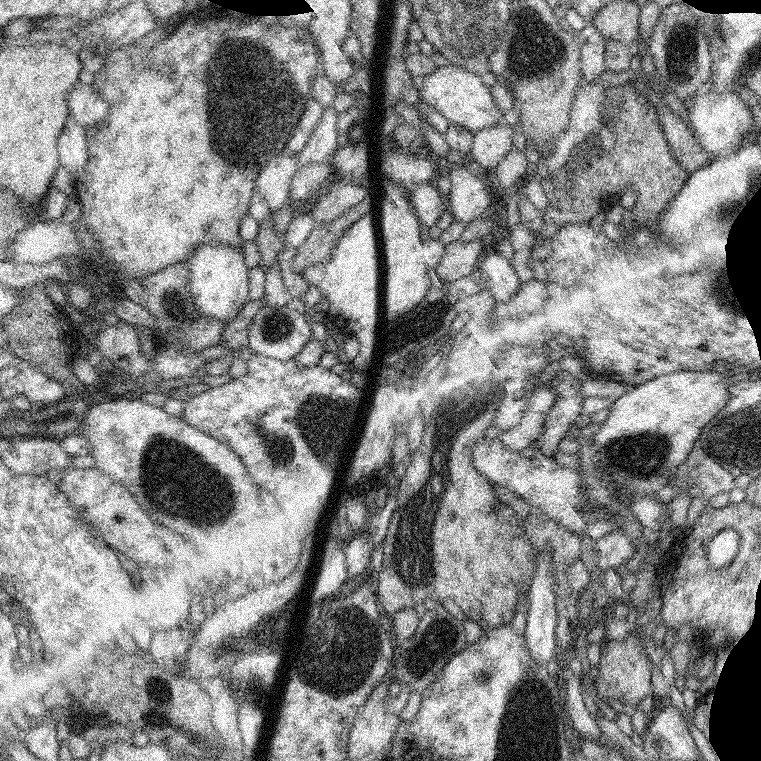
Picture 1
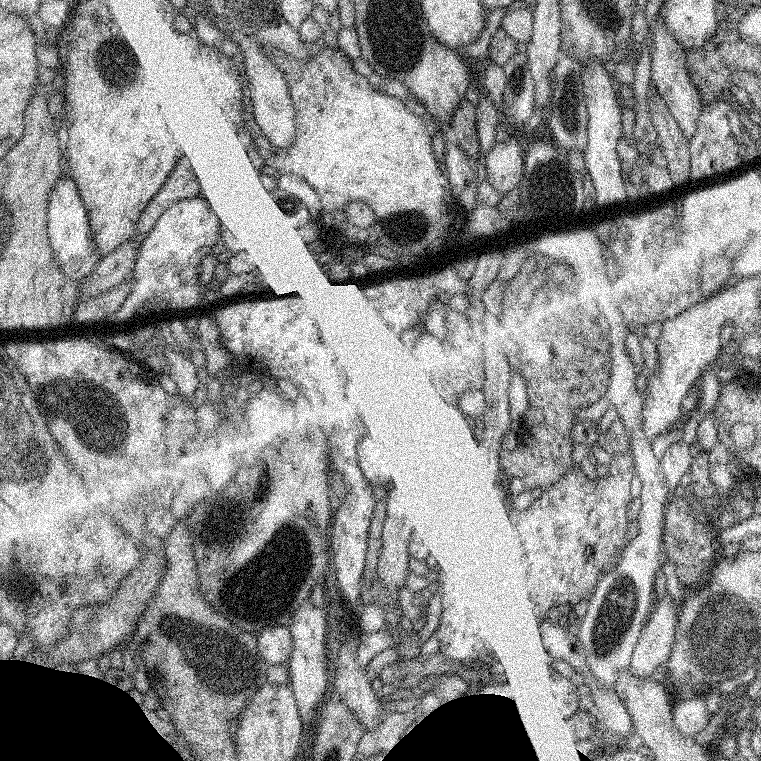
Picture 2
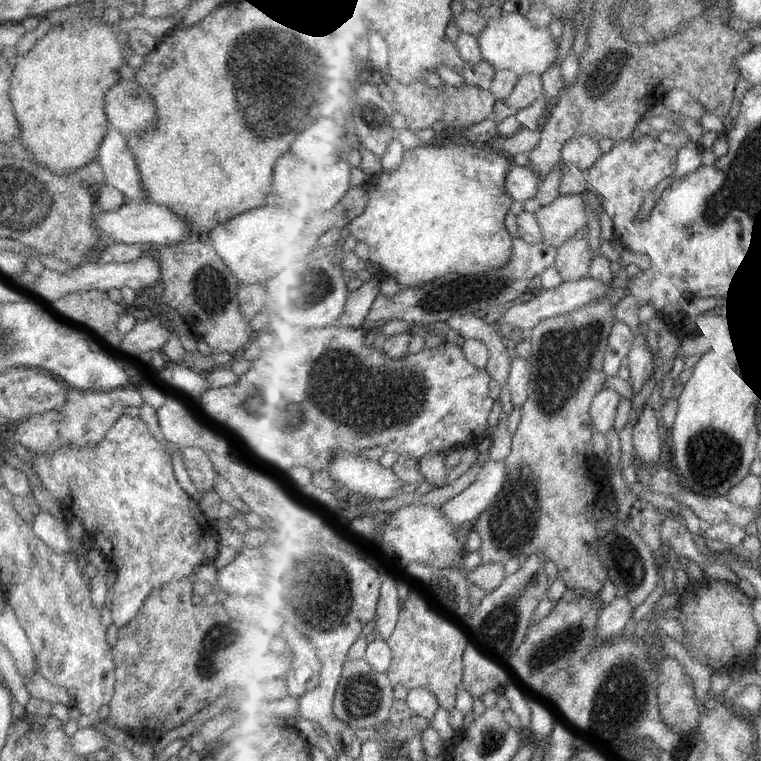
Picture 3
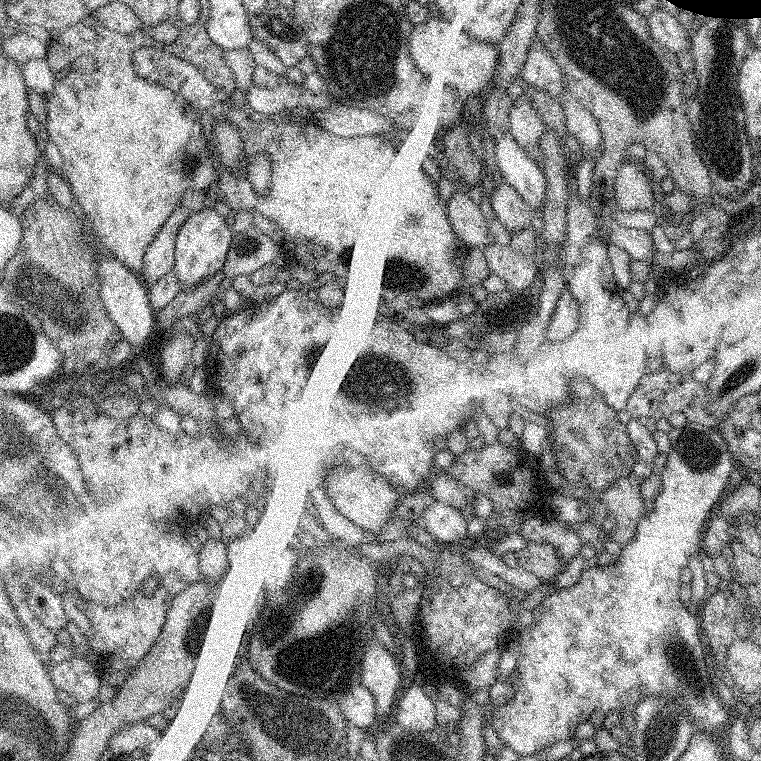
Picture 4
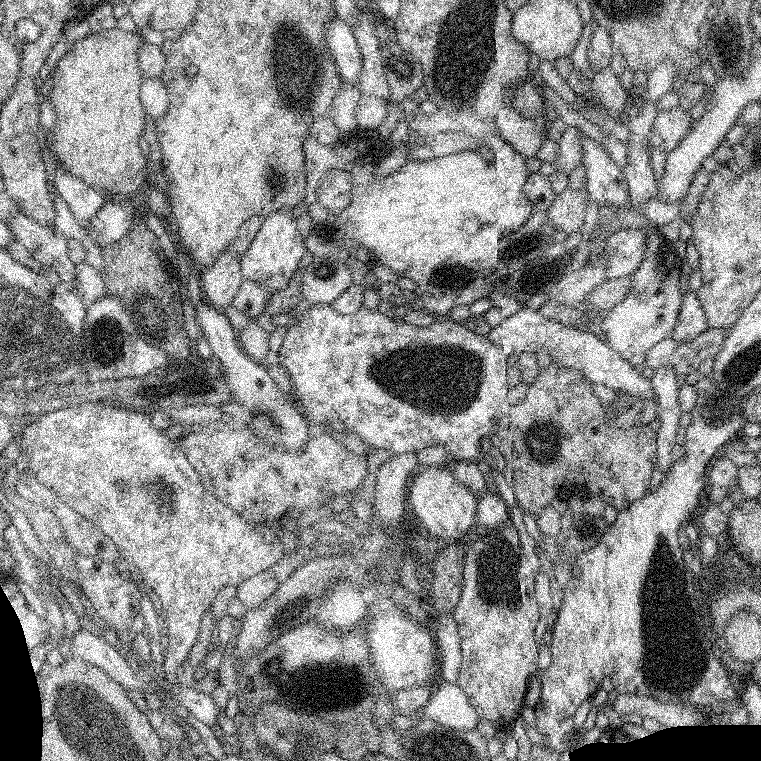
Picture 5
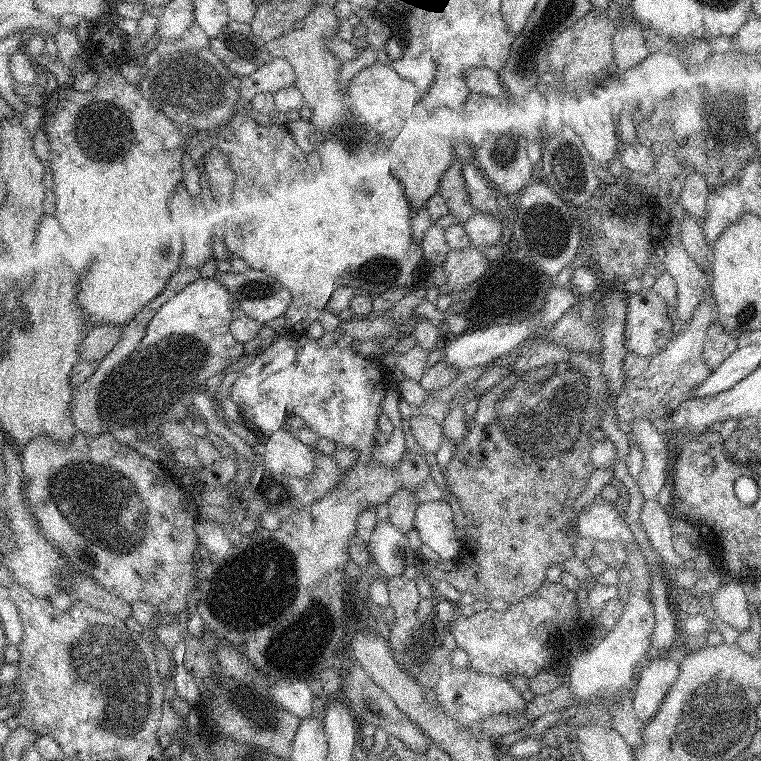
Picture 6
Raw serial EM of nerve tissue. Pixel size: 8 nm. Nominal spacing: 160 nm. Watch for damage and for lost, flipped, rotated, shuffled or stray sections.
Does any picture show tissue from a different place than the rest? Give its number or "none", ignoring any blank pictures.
none

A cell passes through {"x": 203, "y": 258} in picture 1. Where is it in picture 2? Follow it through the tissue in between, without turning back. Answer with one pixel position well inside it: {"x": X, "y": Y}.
{"x": 165, "y": 289}

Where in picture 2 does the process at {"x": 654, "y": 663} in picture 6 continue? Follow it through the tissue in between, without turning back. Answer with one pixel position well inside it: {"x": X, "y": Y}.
{"x": 656, "y": 640}

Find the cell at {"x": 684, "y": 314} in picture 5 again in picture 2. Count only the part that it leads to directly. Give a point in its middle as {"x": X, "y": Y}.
{"x": 604, "y": 123}

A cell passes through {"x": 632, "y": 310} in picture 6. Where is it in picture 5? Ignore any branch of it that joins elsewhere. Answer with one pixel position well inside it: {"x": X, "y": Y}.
{"x": 744, "y": 230}

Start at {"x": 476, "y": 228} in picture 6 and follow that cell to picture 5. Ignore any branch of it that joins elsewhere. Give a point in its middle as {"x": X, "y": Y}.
{"x": 568, "y": 157}

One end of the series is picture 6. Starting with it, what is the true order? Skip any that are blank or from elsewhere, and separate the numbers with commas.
6, 2, 4, 5, 1, 3

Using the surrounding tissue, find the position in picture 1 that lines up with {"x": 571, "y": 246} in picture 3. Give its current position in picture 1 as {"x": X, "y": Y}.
{"x": 488, "y": 278}

